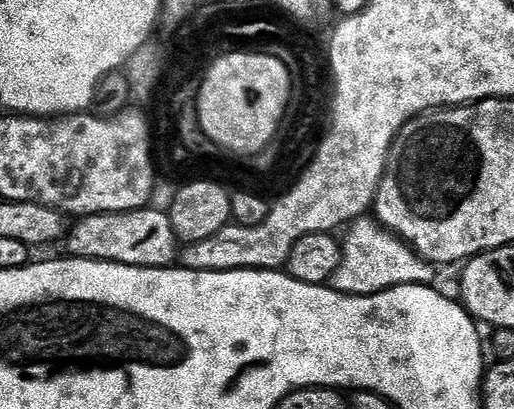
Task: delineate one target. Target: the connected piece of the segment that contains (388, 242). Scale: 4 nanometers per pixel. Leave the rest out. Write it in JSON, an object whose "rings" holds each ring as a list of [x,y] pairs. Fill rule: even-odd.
{"rings":[[[361,216],[355,219],[352,228],[348,239],[343,239],[344,256],[338,272],[334,272],[332,277],[331,289],[340,294],[357,294],[361,298],[395,286],[427,286],[435,283],[437,267],[424,261],[407,242],[401,242],[395,234],[385,230],[379,221]]]}

